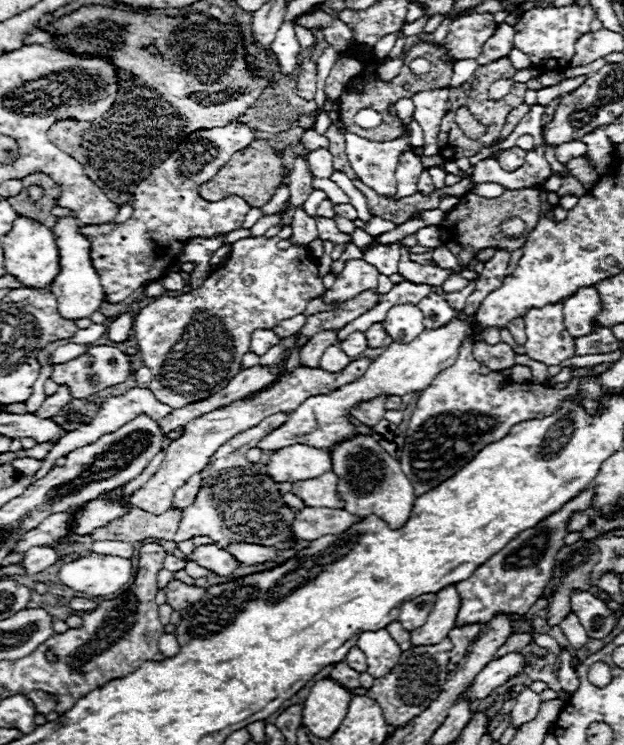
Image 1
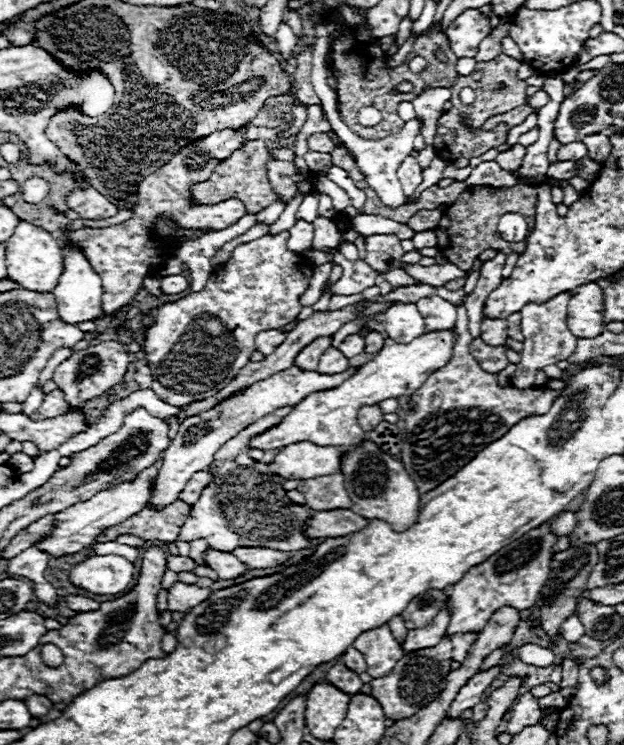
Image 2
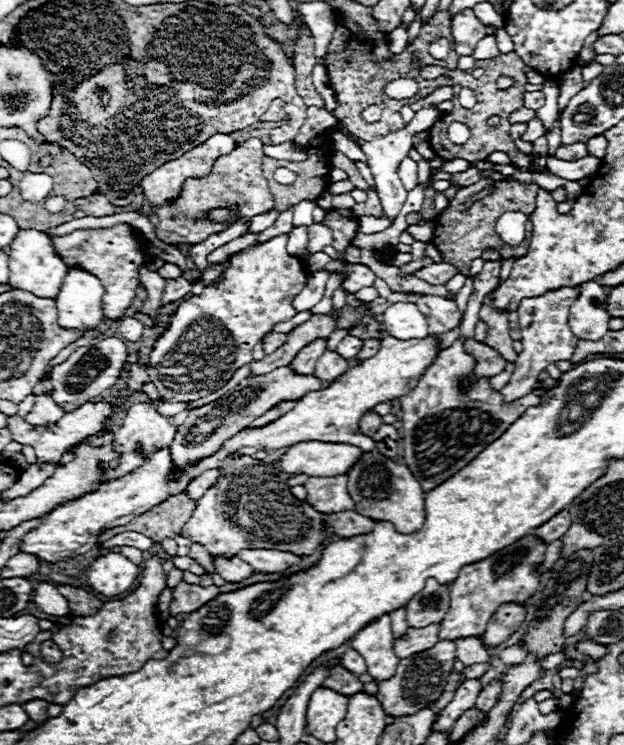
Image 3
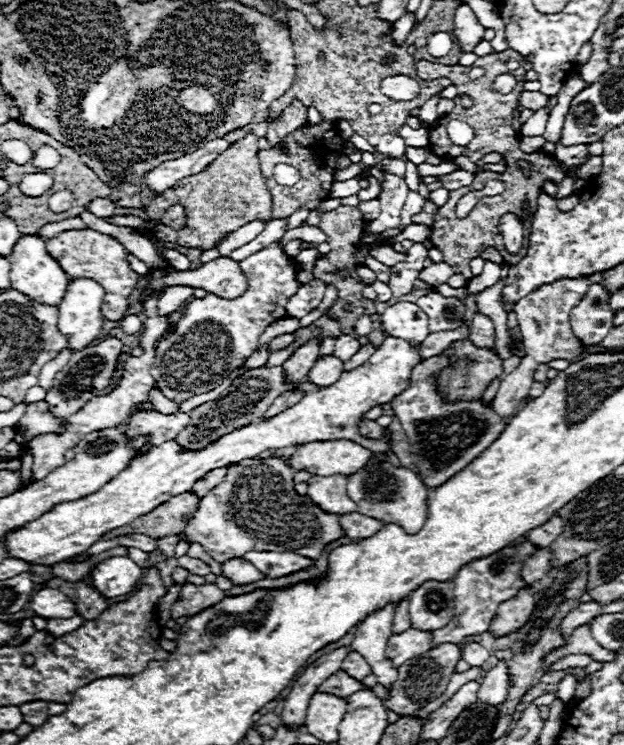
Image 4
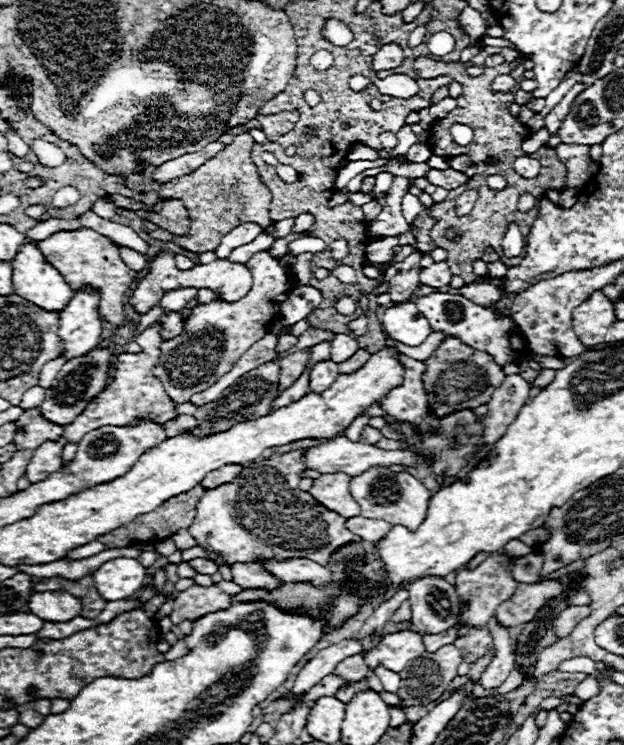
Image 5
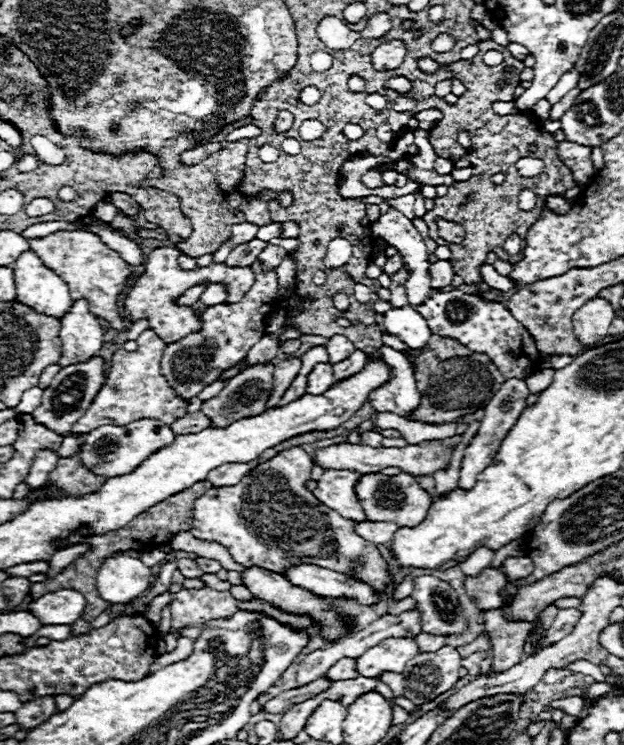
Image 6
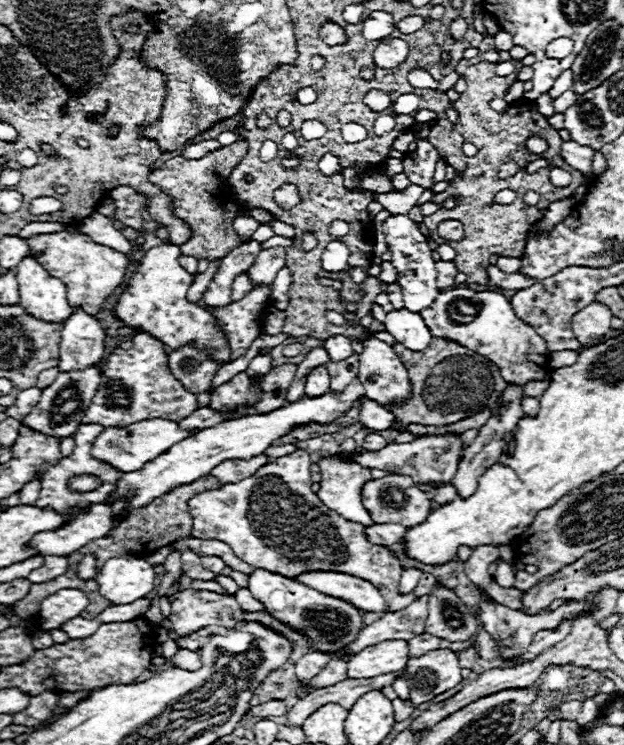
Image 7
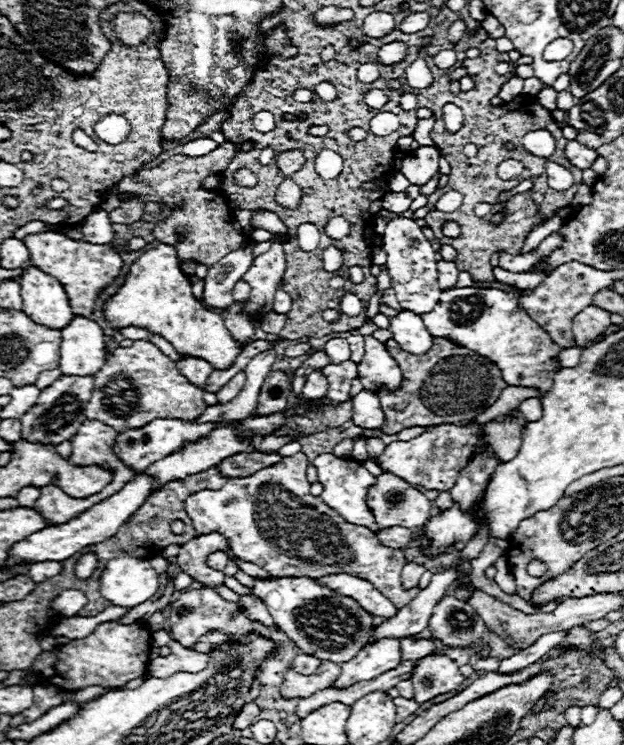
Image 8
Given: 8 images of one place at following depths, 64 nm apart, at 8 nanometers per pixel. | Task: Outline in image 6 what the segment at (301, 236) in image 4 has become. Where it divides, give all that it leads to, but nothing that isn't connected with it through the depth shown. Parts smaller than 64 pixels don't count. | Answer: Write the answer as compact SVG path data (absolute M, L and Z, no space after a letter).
M268 246L258 256L258 260L264 264L264 268L278 268L282 258L284 258L284 248L280 248L280 246Z

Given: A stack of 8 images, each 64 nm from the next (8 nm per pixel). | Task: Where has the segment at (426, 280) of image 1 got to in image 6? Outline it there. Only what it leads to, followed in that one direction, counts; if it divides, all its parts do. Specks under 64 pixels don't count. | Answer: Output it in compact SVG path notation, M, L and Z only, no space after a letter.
M438 260L432 264L430 268L432 272L432 286L434 288L444 288L444 286L450 286L452 278L454 278L454 268L448 260Z

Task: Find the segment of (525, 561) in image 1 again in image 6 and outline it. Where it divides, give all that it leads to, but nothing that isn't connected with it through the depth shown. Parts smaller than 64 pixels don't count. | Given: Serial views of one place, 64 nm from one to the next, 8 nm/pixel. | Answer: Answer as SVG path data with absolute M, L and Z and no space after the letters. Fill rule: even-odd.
M486 568L478 578L466 578L466 592L476 598L480 610L500 608L504 600L500 598L500 590L506 586L506 576L502 574L502 568L492 570ZM424 632L416 636L416 644L420 646L420 654L440 650L444 646L444 640L446 640L446 636L432 636L432 634L424 634Z

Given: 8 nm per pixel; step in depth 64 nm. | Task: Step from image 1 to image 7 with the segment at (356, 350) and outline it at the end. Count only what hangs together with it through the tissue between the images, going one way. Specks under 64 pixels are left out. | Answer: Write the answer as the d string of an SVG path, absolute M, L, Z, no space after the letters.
M332 336L324 342L324 348L330 356L332 362L340 362L340 360L346 360L348 356L352 356L352 344L346 336Z

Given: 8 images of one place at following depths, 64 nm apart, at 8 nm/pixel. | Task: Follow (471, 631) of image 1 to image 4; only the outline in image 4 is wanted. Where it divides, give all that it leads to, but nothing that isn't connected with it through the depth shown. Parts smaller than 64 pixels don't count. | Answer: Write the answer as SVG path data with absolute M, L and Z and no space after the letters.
M470 642L464 650L462 650L462 660L466 660L470 666L482 666L488 660L490 652L484 650L480 644Z

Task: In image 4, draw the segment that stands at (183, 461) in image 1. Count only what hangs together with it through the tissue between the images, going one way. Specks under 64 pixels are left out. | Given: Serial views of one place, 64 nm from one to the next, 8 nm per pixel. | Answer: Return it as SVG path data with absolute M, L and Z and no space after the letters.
M262 366L262 368L254 368L248 370L246 374L242 374L240 378L236 378L236 382L224 390L224 394L218 400L206 402L194 410L190 410L190 424L178 434L178 442L186 448L204 448L206 444L210 444L212 440L218 440L218 436L224 436L228 432L232 432L236 426L244 426L250 422L256 422L264 416L264 412L270 408L270 404L284 392L284 390L292 390L294 386L298 386L304 392L316 390L316 386L312 386L310 382L300 382L300 384L286 384L284 382L284 370L282 366Z

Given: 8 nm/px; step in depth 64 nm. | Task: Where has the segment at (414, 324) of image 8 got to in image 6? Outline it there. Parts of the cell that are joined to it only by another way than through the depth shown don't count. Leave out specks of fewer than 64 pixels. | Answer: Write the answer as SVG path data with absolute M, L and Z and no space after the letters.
M390 308L384 316L384 328L388 334L398 336L408 348L424 348L432 336L426 320L412 308Z

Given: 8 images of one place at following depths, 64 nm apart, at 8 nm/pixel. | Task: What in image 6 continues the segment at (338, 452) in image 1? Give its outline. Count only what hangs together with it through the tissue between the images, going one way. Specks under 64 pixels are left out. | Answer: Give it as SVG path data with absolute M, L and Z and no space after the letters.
M400 472L398 476L382 476L382 474L368 474L364 480L356 486L358 500L364 508L364 514L368 520L384 520L384 522L396 522L398 526L418 526L432 504L432 496L418 486L416 478L410 474Z

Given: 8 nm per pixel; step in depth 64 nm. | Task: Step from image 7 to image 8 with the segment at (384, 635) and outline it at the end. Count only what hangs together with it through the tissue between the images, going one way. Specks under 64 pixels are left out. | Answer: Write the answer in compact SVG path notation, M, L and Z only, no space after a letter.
M452 564L452 566L444 568L442 572L432 574L430 584L424 590L420 590L418 596L410 604L400 608L394 618L382 622L376 628L376 638L378 640L388 638L388 636L404 638L404 636L422 632L428 626L432 608L440 602L440 596L444 596L446 590L454 584L456 572L458 572L458 564Z

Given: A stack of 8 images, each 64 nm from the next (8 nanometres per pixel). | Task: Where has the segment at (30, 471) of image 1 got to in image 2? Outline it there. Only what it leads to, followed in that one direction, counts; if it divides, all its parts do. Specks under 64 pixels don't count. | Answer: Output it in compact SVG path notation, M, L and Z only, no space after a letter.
M17 452L11 455L8 465L20 473L26 473L34 467L34 460L22 452Z

